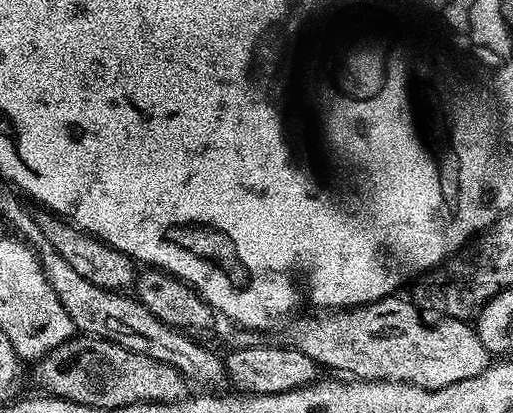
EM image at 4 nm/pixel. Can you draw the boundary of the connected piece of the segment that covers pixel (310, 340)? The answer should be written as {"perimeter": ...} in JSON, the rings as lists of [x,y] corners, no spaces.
{"perimeter":[[[399,296],[382,298],[367,306],[357,306],[334,312],[316,313],[316,318],[296,317],[287,330],[286,345],[305,352],[320,367],[344,370],[344,375],[364,382],[410,382],[422,390],[440,390],[457,380],[469,380],[489,365],[489,353],[479,339],[479,331],[470,321],[422,310],[414,301],[402,302]]]}

